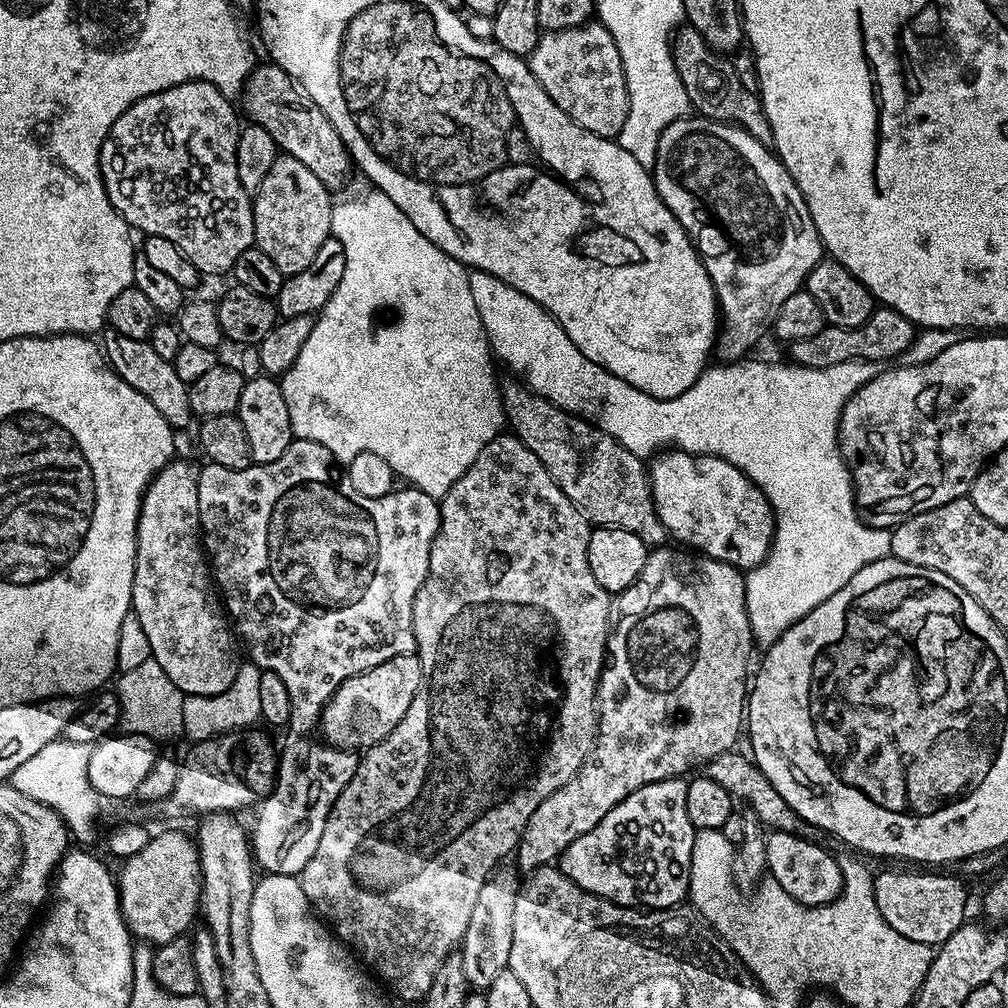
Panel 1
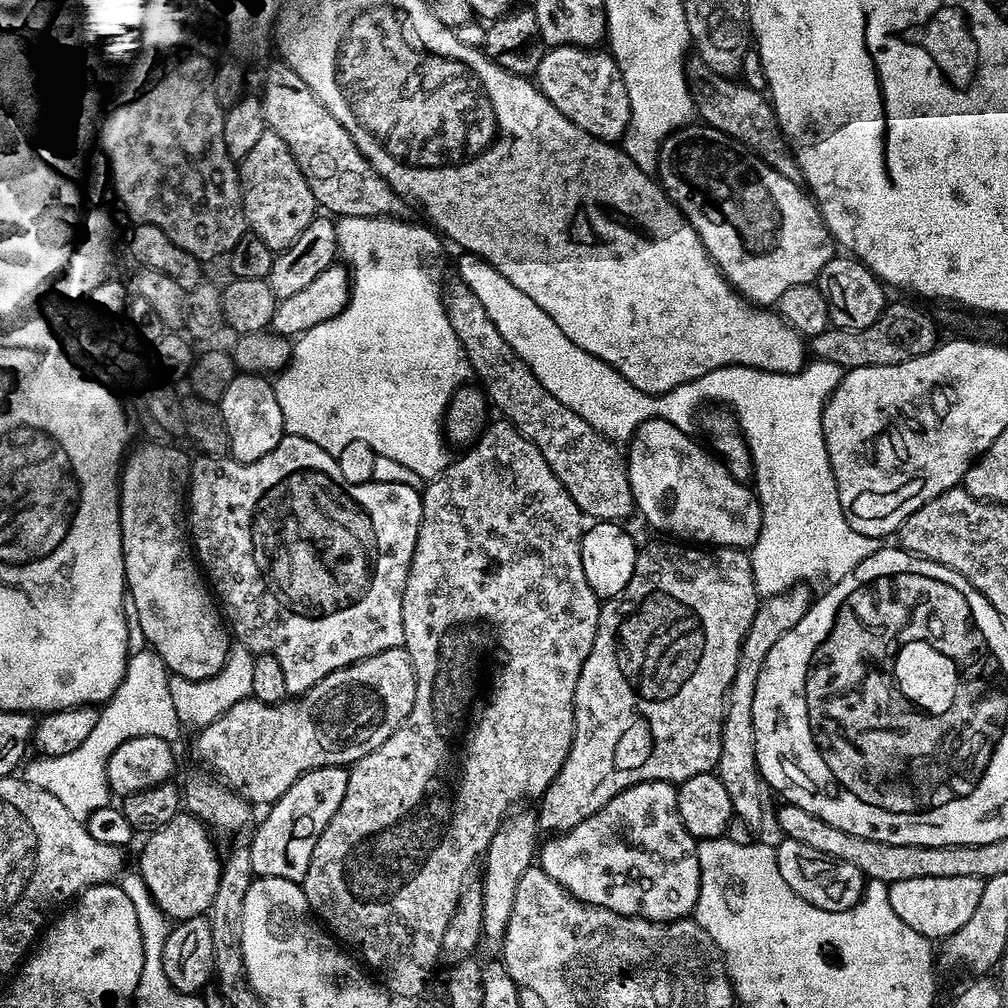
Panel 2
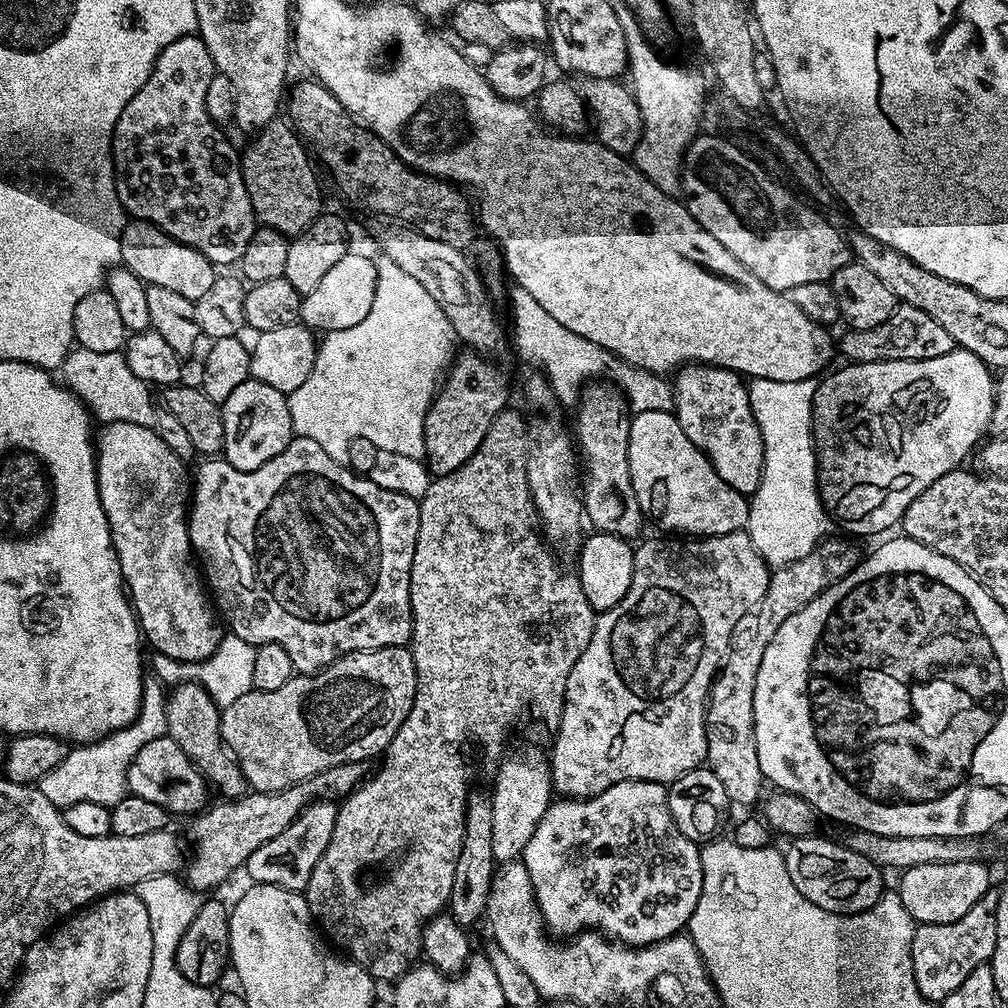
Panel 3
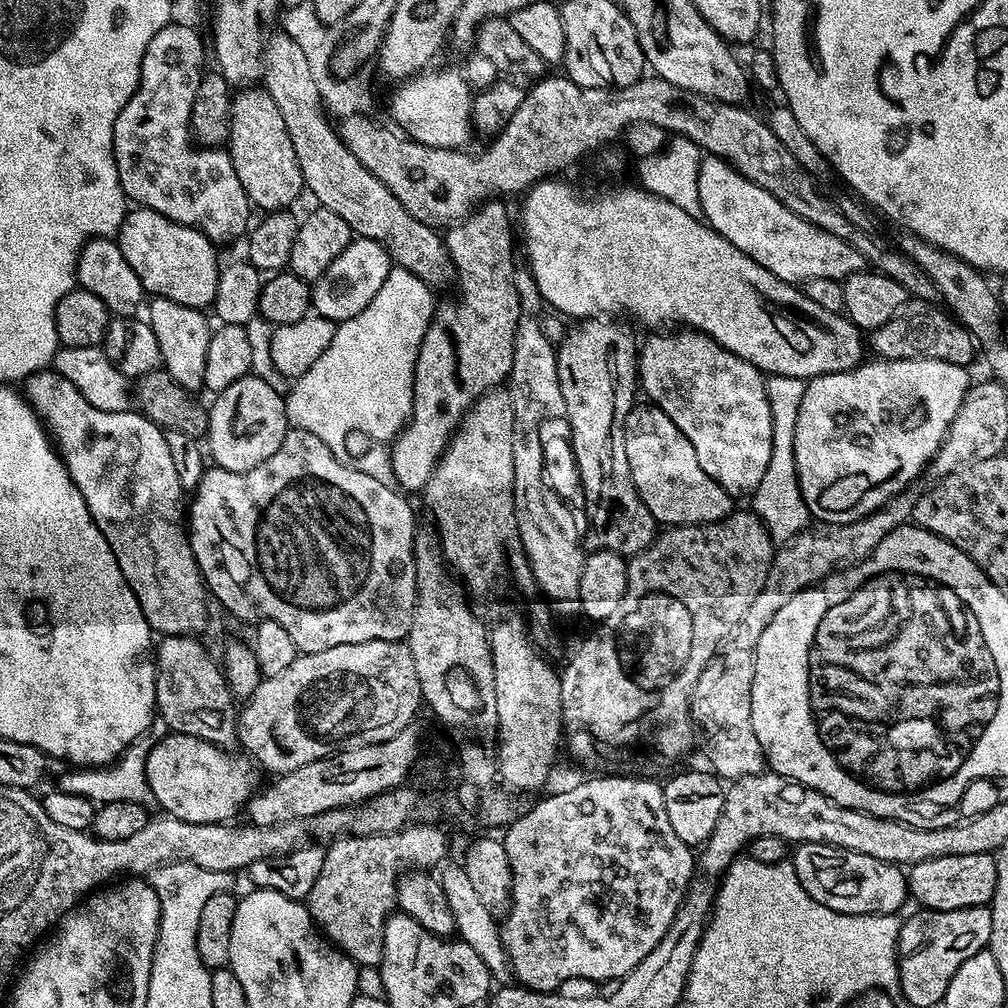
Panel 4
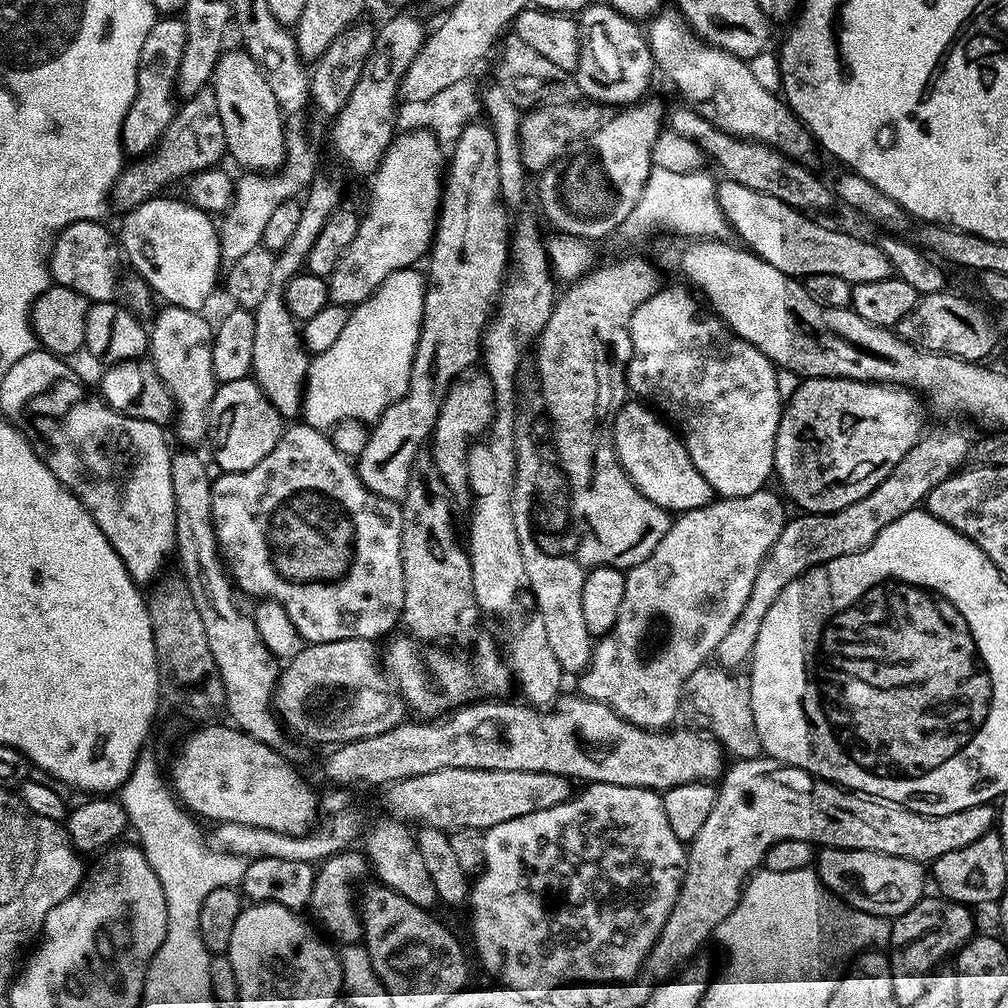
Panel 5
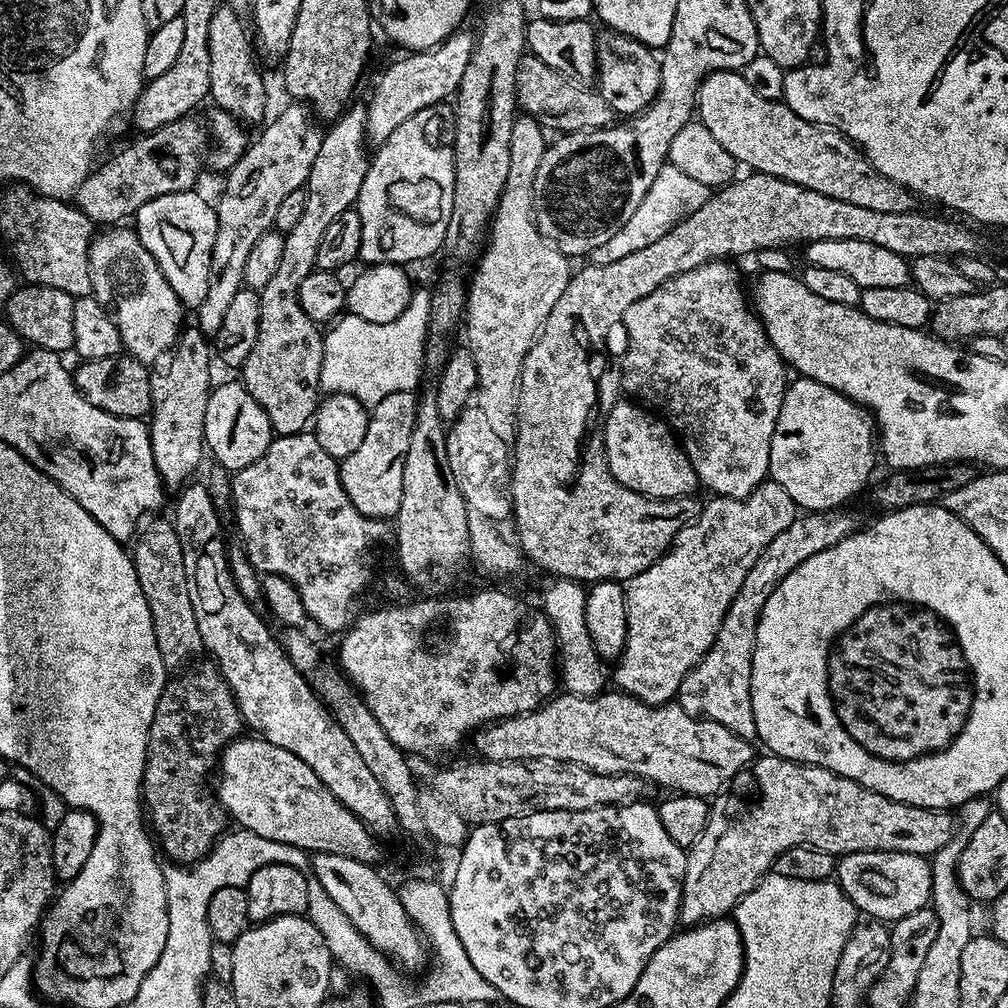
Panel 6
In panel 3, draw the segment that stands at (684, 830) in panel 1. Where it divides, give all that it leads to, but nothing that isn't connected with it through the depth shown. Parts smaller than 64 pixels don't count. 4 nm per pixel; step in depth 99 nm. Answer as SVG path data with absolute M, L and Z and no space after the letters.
M627 780L618 782L614 786L602 790L602 794L590 796L586 800L557 799L548 807L546 814L542 814L534 834L530 834L530 842L526 842L522 863L530 874L530 882L534 886L536 895L536 907L540 909L540 916L544 919L544 927L553 937L571 938L578 932L595 930L609 938L615 938L619 943L643 946L656 944L659 940L683 933L687 929L688 920L694 914L694 910L698 906L698 898L702 894L702 878L704 877L702 853L696 848L699 848L697 841L686 838L686 834L682 834L682 830L678 830L678 826L670 814L668 789L665 785L655 784L649 780Z

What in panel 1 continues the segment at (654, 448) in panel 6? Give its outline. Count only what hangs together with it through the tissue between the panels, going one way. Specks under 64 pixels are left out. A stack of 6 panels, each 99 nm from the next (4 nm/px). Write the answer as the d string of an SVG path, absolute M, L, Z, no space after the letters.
M664 450L651 461L650 479L656 513L673 541L741 570L756 568L768 557L776 516L766 494L728 460Z

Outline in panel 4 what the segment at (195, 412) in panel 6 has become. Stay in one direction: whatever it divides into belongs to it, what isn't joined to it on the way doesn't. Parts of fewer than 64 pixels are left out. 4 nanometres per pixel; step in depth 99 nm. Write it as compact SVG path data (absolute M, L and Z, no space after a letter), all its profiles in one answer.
M157 296L149 299L146 304L146 319L154 330L154 338L158 338L158 350L163 371L174 378L182 387L189 390L199 389L204 383L206 374L206 350L210 346L210 338L214 331L208 325L205 313L199 308L182 306L170 298Z

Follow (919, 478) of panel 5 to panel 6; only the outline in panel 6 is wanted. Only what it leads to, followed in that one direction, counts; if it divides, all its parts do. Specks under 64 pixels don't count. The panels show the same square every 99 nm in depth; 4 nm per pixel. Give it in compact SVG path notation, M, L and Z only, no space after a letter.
M848 510L797 515L796 520L790 522L790 526L786 526L786 530L782 530L782 534L778 534L778 538L774 538L774 542L770 542L770 546L766 546L766 550L762 550L758 562L754 562L750 574L746 574L746 582L742 582L742 590L738 590L734 602L730 602L730 610L726 610L726 618L714 638L710 650L696 663L695 668L688 671L682 682L678 693L678 703L682 706L682 710L686 710L686 714L698 716L702 720L718 722L722 726L726 726L726 730L738 734L749 742L757 739L754 706L752 705L752 655L756 645L756 627L760 621L760 611L766 598L770 598L770 594L776 588L776 583L787 572L794 570L806 558L834 546L842 538L851 536L853 532L857 531L858 523L856 524L855 518L844 511Z

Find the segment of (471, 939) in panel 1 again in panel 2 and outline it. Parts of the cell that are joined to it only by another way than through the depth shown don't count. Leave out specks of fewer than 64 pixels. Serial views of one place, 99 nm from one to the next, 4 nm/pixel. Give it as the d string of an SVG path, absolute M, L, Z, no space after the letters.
M535 811L516 812L498 826L494 838L490 838L490 846L482 861L484 876L480 880L482 886L482 940L485 945L499 945L506 934L506 926L510 922L510 910L514 908L514 894L518 890L518 881L526 870L533 867L538 856L538 816Z

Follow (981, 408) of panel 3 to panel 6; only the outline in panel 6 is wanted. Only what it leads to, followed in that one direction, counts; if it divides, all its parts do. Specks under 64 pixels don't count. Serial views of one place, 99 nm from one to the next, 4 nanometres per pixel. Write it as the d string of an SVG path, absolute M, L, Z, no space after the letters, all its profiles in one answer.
M801 378L789 383L784 390L782 398L782 410L778 410L778 422L774 426L774 438L770 442L770 466L767 475L774 481L778 482L778 486L782 486L782 490L786 490L786 494L790 494L790 498L794 498L797 509L803 510L805 513L810 512L831 512L839 509L847 502L851 496L856 496L866 485L873 479L872 467L876 464L876 456L878 460L878 436L874 431L874 421L872 413L867 408L863 408L861 404L855 404L849 396L843 396L838 390L834 390L830 386L826 386L817 380L809 380Z

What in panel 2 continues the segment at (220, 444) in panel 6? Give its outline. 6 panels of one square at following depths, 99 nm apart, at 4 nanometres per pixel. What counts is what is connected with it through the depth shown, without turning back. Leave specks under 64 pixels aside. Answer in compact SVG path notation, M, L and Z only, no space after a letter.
M240 374L228 387L222 401L224 421L232 439L231 455L241 464L253 464L273 452L286 435L282 406L278 406L271 379L260 374Z

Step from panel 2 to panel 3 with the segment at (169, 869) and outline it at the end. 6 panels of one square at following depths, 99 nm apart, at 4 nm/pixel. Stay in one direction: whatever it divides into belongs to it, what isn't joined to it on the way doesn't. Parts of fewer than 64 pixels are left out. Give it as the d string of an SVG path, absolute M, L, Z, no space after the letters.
M346 762L330 766L280 792L249 791L236 800L225 799L220 802L224 804L213 803L205 807L189 819L192 821L188 824L188 840L186 836L190 849L190 859L186 864L187 883L196 890L218 887L235 868L243 869L247 865L250 854L254 854L258 846L266 846L270 838L278 838L278 834L282 834L282 830L286 830L286 826L290 826L290 822L294 822L294 818L298 818L317 798L343 798L359 788L366 779L364 768L361 762Z

